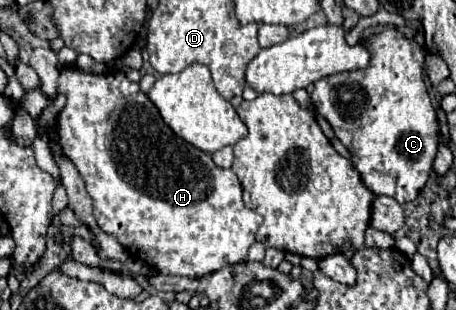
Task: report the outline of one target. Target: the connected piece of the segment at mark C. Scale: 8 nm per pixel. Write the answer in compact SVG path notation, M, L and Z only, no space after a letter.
M390 27L362 39L372 59L368 67L316 81L312 103L348 149L354 169L374 195L388 195L400 205L414 201L426 185L440 143L440 125L422 75L426 49Z

